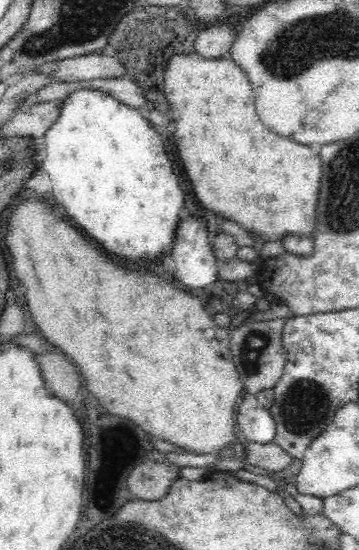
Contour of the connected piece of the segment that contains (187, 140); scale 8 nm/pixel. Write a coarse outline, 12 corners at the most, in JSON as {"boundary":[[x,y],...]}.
{"boundary":[[174,54],[196,199],[258,242],[317,229],[322,167],[234,60]]}

